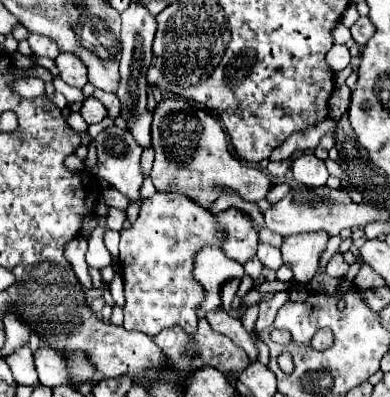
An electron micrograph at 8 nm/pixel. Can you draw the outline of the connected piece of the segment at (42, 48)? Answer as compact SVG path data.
M29 35L27 41L31 45L33 55L39 55L39 57L45 55L45 57L51 57L51 59L55 59L59 55L59 49L57 49L55 41L45 37L45 35Z

